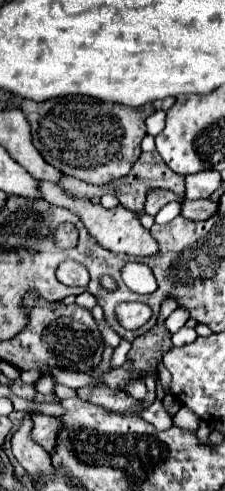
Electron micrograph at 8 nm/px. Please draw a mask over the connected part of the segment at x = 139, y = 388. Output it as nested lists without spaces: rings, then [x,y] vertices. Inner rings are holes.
[[[135,380],[135,382],[129,382],[123,392],[127,392],[129,396],[133,396],[135,400],[143,400],[145,394],[147,394],[147,388],[145,388],[145,382],[143,380]]]

